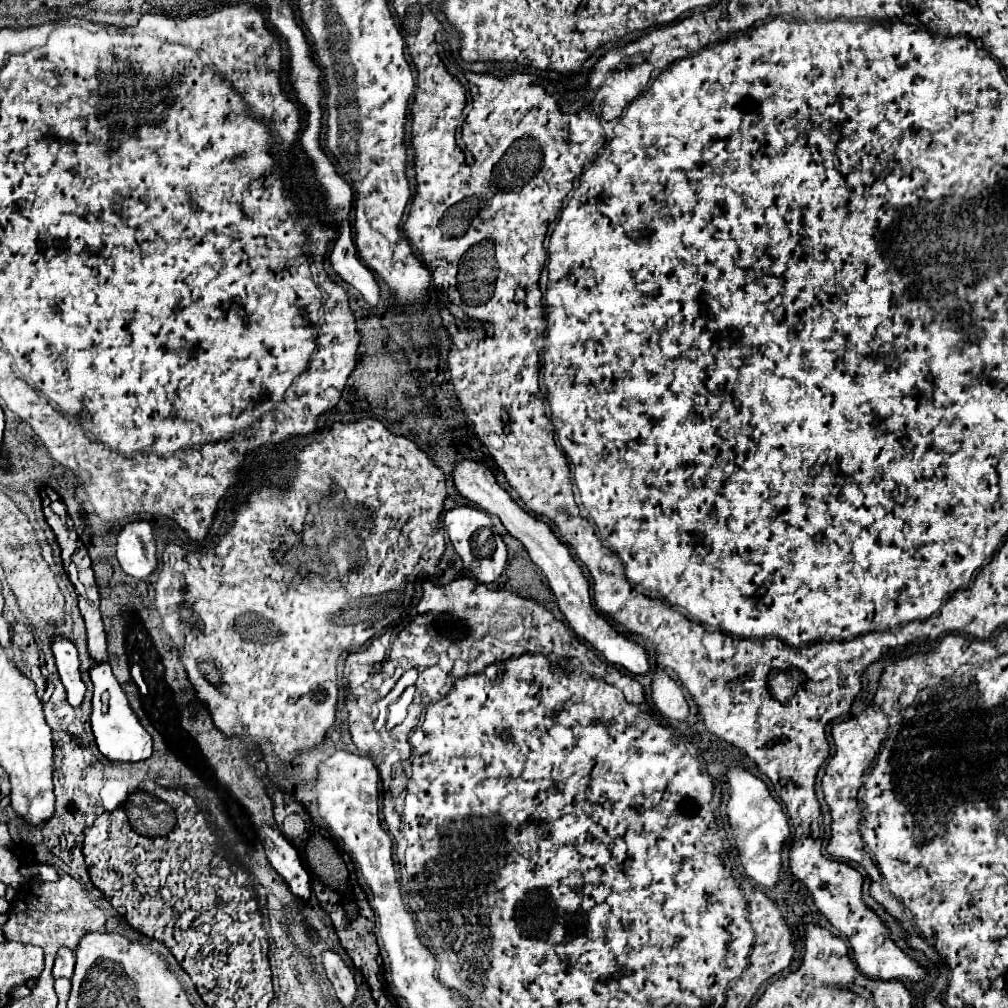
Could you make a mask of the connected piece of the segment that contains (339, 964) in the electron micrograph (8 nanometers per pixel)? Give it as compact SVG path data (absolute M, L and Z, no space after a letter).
M325 950L323 952L323 966L325 966L327 978L331 980L331 984L333 984L335 992L337 992L337 998L341 1000L341 1004L351 1004L353 996L355 996L353 970L333 950Z

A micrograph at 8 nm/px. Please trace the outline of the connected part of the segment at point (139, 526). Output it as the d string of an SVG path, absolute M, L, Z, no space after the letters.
M131 522L117 536L117 560L125 574L145 580L157 570L157 544L149 522Z

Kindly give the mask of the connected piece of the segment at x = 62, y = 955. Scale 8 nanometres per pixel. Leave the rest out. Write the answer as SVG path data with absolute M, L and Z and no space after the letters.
M59 948L53 964L53 978L71 978L75 966L75 954L69 948Z

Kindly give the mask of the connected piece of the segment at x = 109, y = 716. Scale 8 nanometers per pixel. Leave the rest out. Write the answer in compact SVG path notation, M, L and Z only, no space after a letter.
M93 662L89 668L93 682L93 700L91 700L91 730L95 734L95 744L101 754L115 762L139 762L151 756L151 736L141 726L139 718L131 710L125 692L115 680L111 666L103 662Z

